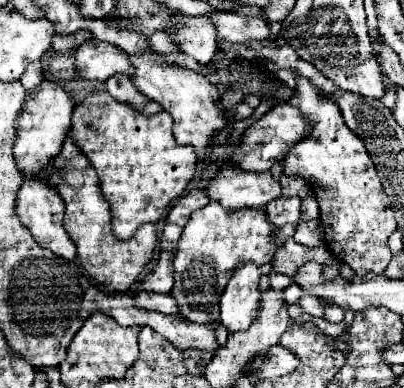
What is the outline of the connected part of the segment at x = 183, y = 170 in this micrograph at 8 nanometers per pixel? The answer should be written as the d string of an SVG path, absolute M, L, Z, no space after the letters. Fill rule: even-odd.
M95 92L95 94L87 96L81 104L75 106L71 122L73 122L73 126L71 126L69 134L79 144L83 154L93 162L93 166L99 174L103 196L111 204L113 234L119 240L127 240L129 236L133 236L133 232L141 224L147 224L147 222L157 224L165 216L165 212L173 204L173 200L177 200L185 192L187 184L195 176L197 154L193 152L193 146L179 146L173 140L173 132L171 132L173 118L165 110L147 118L147 116L139 114L137 110L133 110L129 104L117 102L109 92Z

